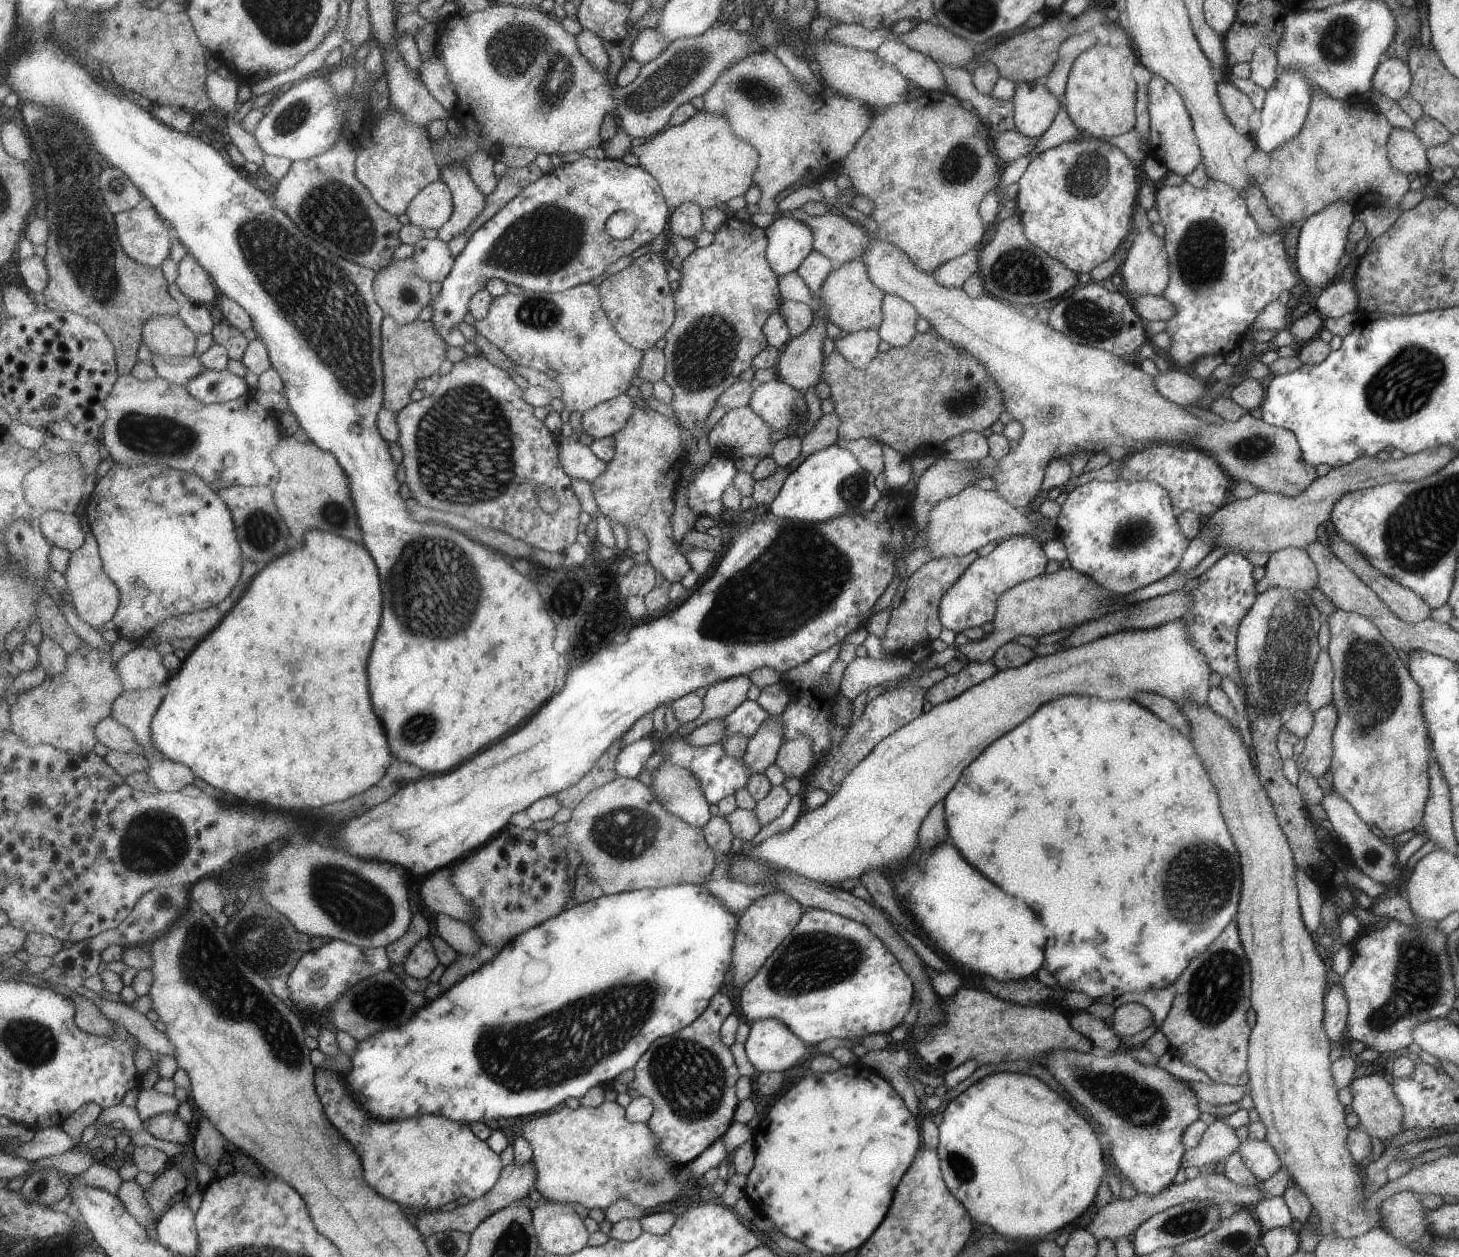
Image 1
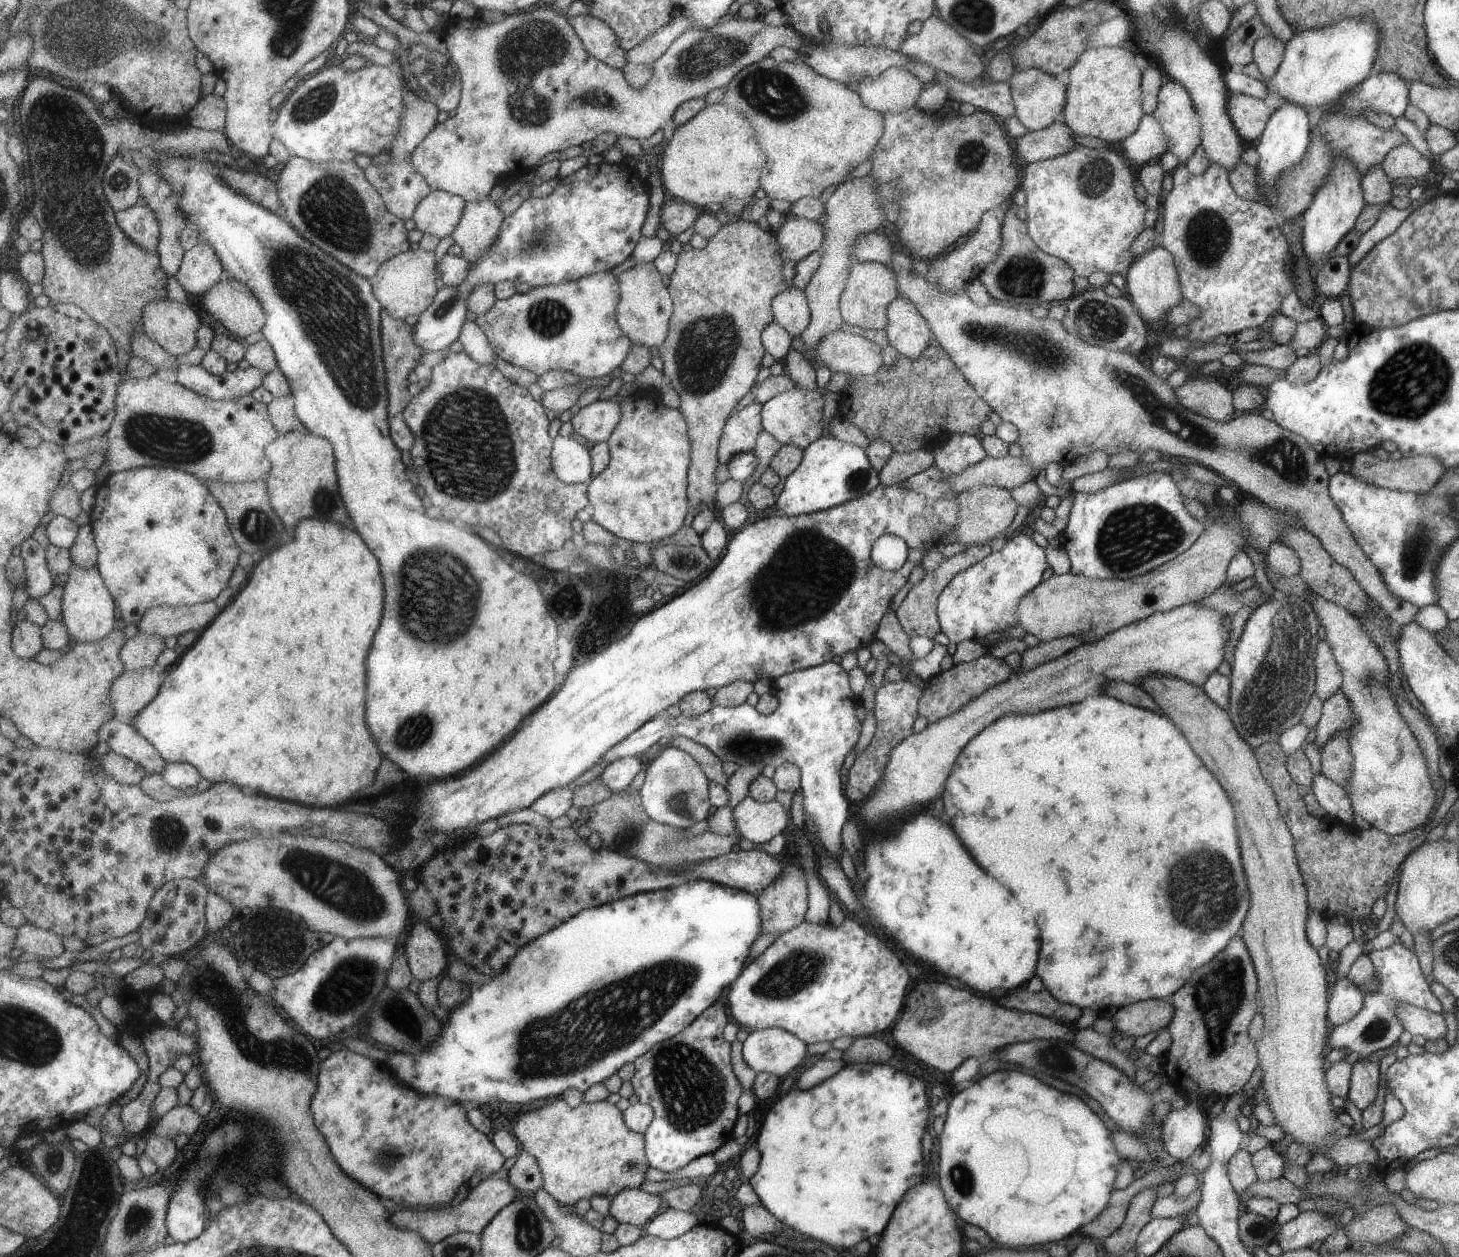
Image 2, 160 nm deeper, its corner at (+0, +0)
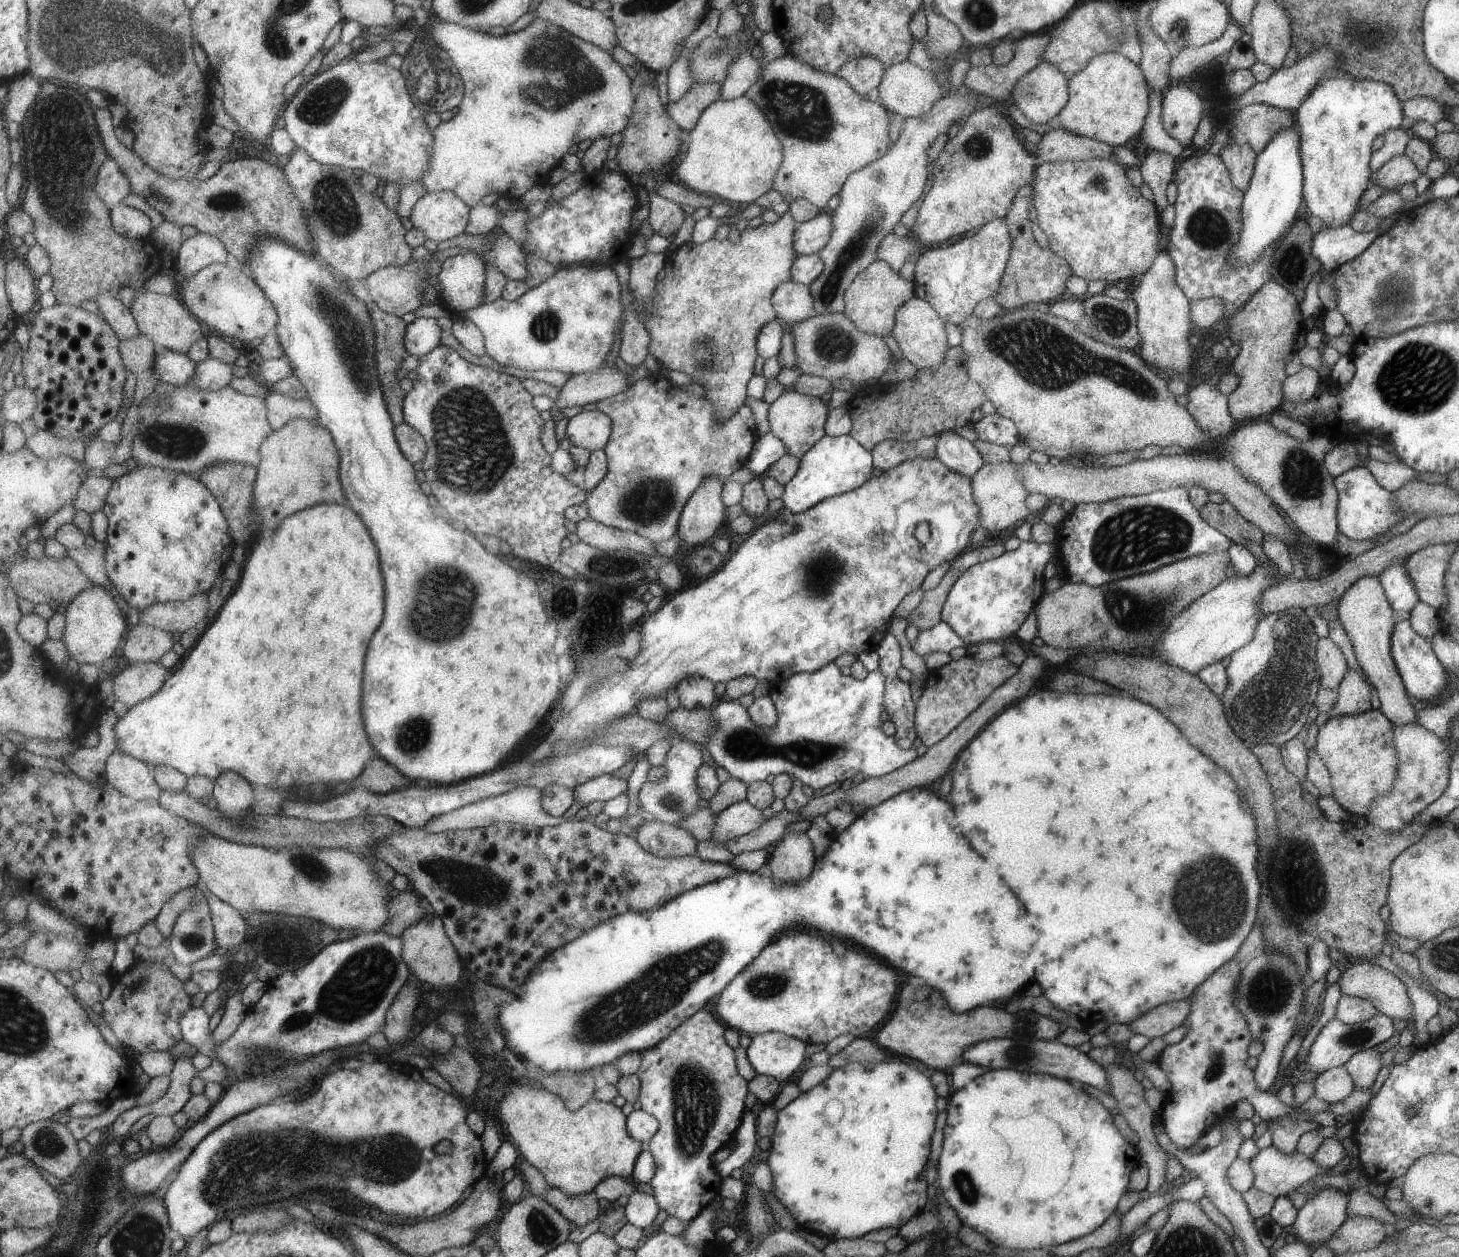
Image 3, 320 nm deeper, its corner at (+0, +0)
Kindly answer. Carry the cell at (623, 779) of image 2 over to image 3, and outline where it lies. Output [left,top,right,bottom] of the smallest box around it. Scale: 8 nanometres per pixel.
[575,774,627,806]

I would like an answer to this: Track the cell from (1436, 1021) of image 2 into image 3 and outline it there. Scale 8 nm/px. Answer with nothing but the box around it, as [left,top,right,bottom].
[1336,961,1413,1022]

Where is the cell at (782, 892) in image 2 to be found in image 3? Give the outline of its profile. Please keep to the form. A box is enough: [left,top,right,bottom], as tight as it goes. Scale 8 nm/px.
[766,832,815,883]

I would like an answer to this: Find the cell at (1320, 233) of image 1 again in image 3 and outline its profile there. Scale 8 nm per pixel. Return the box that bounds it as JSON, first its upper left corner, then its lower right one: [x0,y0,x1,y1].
[1294,75,1404,229]

